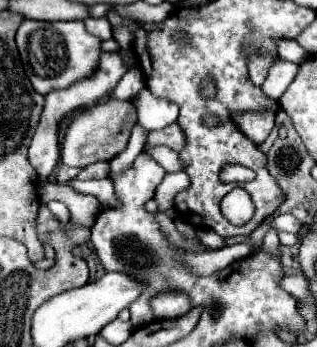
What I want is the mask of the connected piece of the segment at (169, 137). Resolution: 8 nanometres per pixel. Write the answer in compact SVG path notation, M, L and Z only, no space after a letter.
M171 124L163 130L149 132L147 148L155 148L155 146L167 146L167 148L179 152L185 146L185 138L183 138L183 132L181 132L179 124Z

